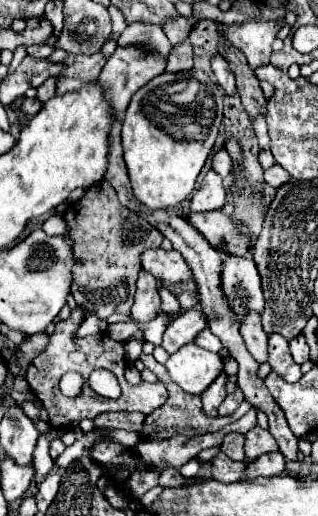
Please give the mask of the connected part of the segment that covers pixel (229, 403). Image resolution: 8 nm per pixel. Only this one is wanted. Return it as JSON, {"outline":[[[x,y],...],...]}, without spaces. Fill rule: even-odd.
{"outline":[[[237,389],[235,393],[231,393],[231,395],[225,397],[225,401],[223,401],[221,407],[219,407],[219,415],[221,415],[221,417],[223,417],[223,415],[231,415],[231,413],[241,405],[241,401],[243,401],[243,391]]]}

